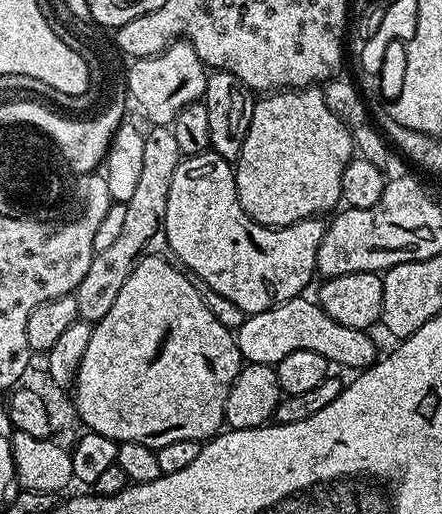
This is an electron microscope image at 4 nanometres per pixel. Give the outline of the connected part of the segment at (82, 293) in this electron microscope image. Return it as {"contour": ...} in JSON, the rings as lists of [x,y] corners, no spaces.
{"contour":[[[155,125],[147,128],[145,135],[142,174],[132,199],[124,203],[126,210],[120,235],[104,251],[94,254],[92,263],[88,267],[88,275],[80,279],[78,288],[72,294],[76,299],[79,318],[83,321],[97,323],[100,319],[104,319],[112,303],[116,303],[116,295],[120,295],[120,287],[124,287],[135,265],[143,257],[162,255],[168,249],[165,222],[168,191],[172,188],[172,175],[176,175],[176,167],[183,156],[179,145],[176,144],[173,128]]]}

